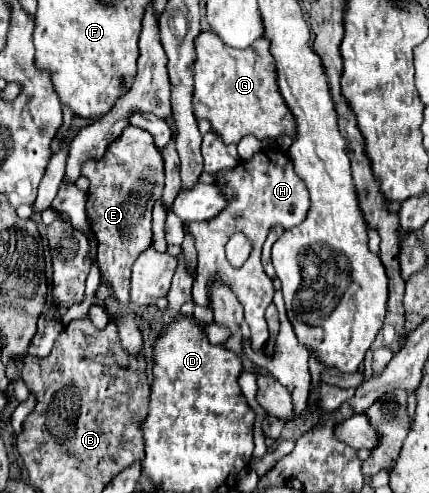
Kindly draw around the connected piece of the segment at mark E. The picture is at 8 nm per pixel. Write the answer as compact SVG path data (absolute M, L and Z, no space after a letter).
M125 127L97 161L81 165L81 175L91 181L87 191L87 217L97 237L101 283L109 283L119 303L129 303L131 265L151 247L151 209L163 191L163 159L153 137L139 127Z

